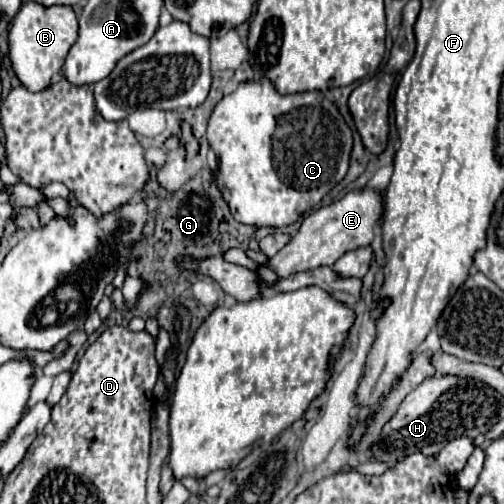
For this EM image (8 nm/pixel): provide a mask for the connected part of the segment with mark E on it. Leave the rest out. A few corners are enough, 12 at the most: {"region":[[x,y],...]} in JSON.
{"region":[[378,191],[312,211],[264,267],[278,279],[368,247]]}

